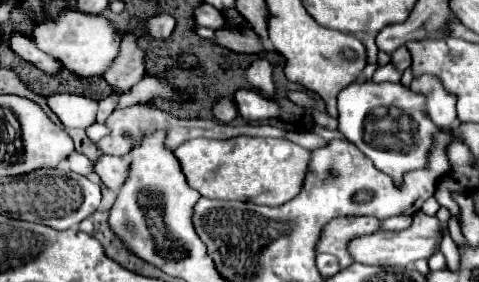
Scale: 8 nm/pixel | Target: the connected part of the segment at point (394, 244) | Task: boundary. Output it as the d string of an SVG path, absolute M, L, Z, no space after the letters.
M422 210L414 214L414 222L410 228L400 230L400 232L374 232L366 236L358 236L348 242L348 254L352 256L354 262L360 264L370 264L370 266L408 266L420 258L428 258L430 252L436 250L436 242L440 240L440 230L442 224L436 216L428 216Z

